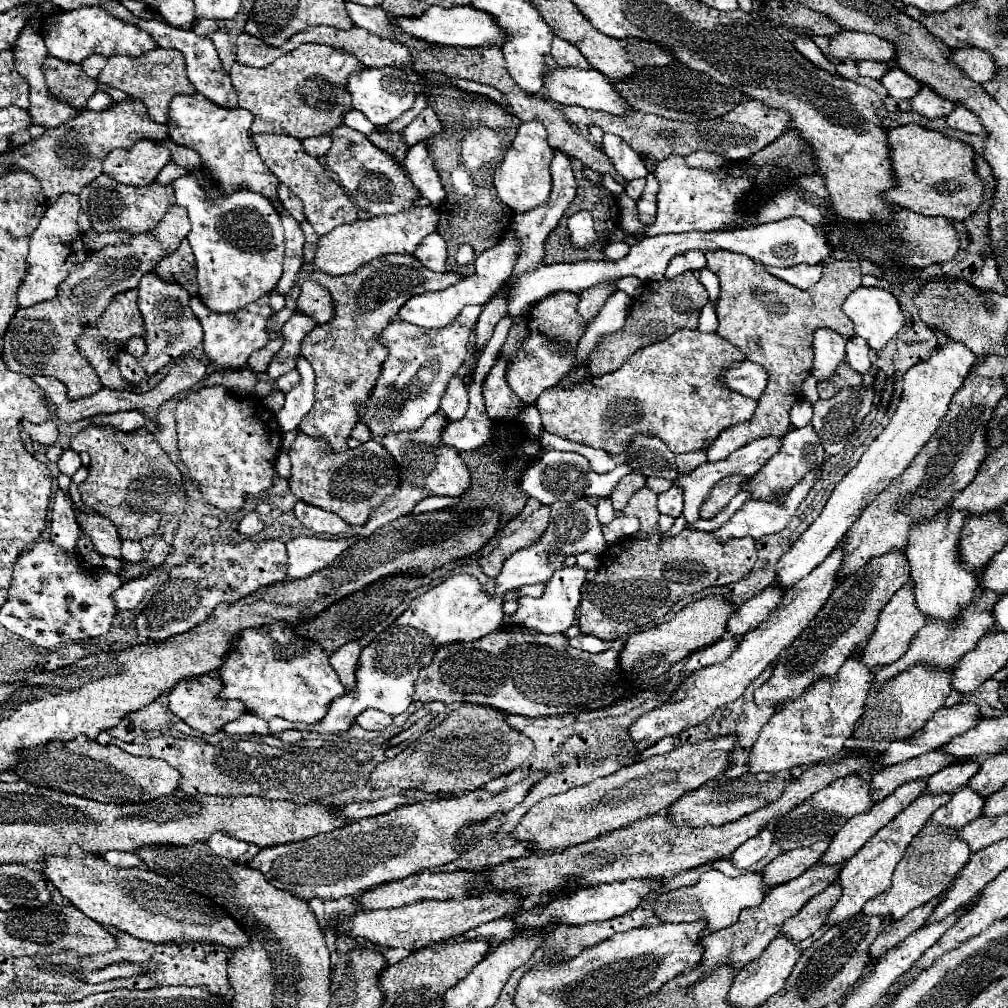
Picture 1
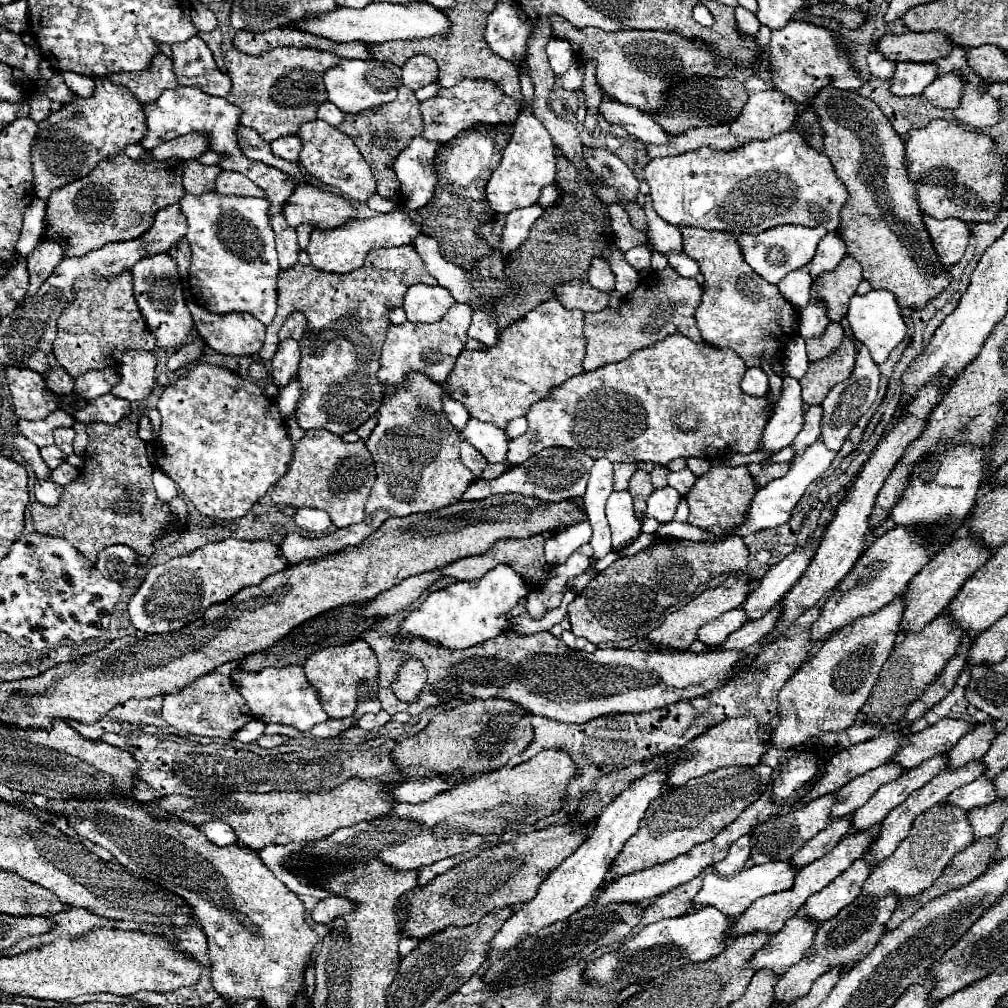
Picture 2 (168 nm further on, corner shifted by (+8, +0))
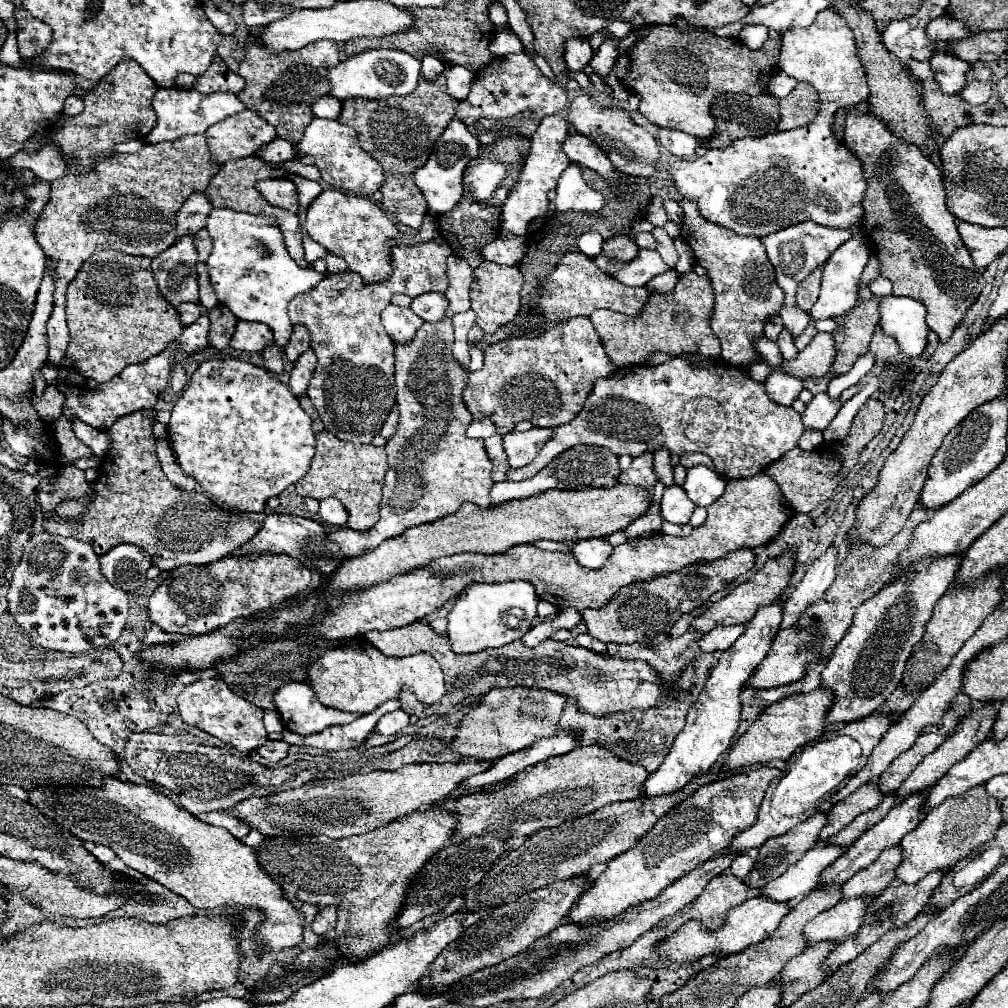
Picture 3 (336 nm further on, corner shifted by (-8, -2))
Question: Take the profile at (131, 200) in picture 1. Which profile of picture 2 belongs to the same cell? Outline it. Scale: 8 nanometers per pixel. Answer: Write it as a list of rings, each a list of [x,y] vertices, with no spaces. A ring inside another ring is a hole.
[[[116,153],[100,161],[88,177],[52,193],[46,205],[44,239],[60,243],[64,257],[80,257],[110,241],[136,239],[152,225],[156,211],[180,199],[184,193],[180,173],[182,161],[152,161],[148,157],[132,161],[124,153]]]

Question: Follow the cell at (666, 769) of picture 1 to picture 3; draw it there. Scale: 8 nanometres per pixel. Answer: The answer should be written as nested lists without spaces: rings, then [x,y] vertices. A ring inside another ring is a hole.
[[[814,689],[810,693],[798,693],[792,697],[784,697],[778,703],[768,705],[766,711],[750,725],[750,729],[732,745],[728,757],[722,761],[724,771],[730,773],[730,771],[736,771],[736,769],[742,769],[748,765],[758,765],[758,763],[768,765],[776,759],[788,761],[790,755],[798,747],[802,747],[826,733],[824,719],[832,707],[832,699],[834,699],[832,691]]]

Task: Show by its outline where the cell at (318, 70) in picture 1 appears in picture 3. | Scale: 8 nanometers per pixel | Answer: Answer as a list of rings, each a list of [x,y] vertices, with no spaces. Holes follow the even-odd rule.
[[[252,41],[238,71],[246,81],[238,99],[246,105],[246,109],[256,111],[262,119],[274,125],[278,137],[298,145],[304,129],[312,121],[312,99],[328,95],[326,71],[336,63],[340,63],[340,51],[332,41],[308,43],[302,49],[284,51],[280,55],[268,55],[264,47],[256,47],[256,41]]]

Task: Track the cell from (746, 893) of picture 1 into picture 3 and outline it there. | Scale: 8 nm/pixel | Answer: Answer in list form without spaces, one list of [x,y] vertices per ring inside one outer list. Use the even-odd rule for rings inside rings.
[[[830,843],[812,847],[798,863],[788,867],[786,873],[768,883],[768,887],[762,889],[762,895],[776,901],[790,901],[794,897],[808,895],[812,889],[820,885],[822,871],[828,865],[832,865],[838,857],[842,857],[846,851],[848,847],[830,845]]]

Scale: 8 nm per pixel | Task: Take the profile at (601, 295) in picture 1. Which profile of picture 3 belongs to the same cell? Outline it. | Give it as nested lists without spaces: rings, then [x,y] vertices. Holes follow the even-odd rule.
[[[616,235],[616,237],[610,237],[604,241],[602,253],[626,263],[626,261],[634,259],[634,255],[638,253],[638,245],[630,235]]]

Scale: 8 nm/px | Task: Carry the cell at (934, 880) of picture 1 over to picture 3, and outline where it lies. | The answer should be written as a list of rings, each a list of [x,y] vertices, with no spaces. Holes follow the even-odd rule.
[[[976,785],[964,791],[964,795],[956,795],[942,801],[940,805],[928,809],[924,821],[902,839],[900,847],[904,851],[904,861],[896,869],[896,877],[900,877],[904,883],[918,883],[930,871],[954,867],[974,849],[988,843],[994,837],[1000,823],[1002,823],[1000,803],[988,795],[984,785]]]

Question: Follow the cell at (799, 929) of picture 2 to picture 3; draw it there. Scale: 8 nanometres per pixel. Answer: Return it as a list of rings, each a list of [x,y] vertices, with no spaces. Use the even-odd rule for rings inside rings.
[[[870,897],[860,899],[842,899],[836,907],[822,911],[806,925],[808,943],[832,939],[832,941],[846,941],[852,937],[864,921],[864,913],[868,909]]]

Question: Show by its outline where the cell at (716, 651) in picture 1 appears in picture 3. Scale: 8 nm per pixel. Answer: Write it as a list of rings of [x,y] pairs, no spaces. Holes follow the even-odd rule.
[[[830,545],[828,551],[810,565],[806,577],[794,589],[792,597],[784,607],[782,629],[796,627],[800,615],[810,607],[810,603],[820,599],[820,595],[824,595],[822,591],[826,591],[826,587],[832,585],[832,579],[836,577],[836,555],[838,555],[838,549]]]

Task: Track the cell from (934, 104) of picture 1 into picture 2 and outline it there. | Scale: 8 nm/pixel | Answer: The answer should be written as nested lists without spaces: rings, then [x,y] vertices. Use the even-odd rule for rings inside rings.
[[[950,71],[948,75],[936,77],[926,89],[924,97],[938,109],[954,109],[956,103],[960,103],[960,93],[964,89],[964,73],[962,71]]]

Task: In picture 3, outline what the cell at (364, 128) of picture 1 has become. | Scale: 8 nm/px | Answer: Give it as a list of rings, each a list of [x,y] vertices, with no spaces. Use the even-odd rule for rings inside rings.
[[[320,97],[312,103],[312,115],[314,117],[326,117],[326,119],[338,119],[342,111],[342,103],[336,97]]]

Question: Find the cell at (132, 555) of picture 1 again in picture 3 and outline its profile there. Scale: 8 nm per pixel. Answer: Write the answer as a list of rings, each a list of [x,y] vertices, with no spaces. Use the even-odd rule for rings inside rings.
[[[116,545],[100,555],[100,571],[108,583],[124,591],[134,591],[146,583],[146,571],[152,567],[150,555],[136,545]]]

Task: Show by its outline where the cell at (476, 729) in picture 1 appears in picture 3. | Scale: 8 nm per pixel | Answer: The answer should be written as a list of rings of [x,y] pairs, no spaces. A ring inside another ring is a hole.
[[[494,687],[486,693],[486,699],[470,709],[462,719],[460,731],[452,741],[452,749],[464,757],[474,757],[480,761],[494,761],[508,753],[522,751],[536,743],[536,739],[554,735],[564,709],[564,695],[546,689],[530,687]]]

